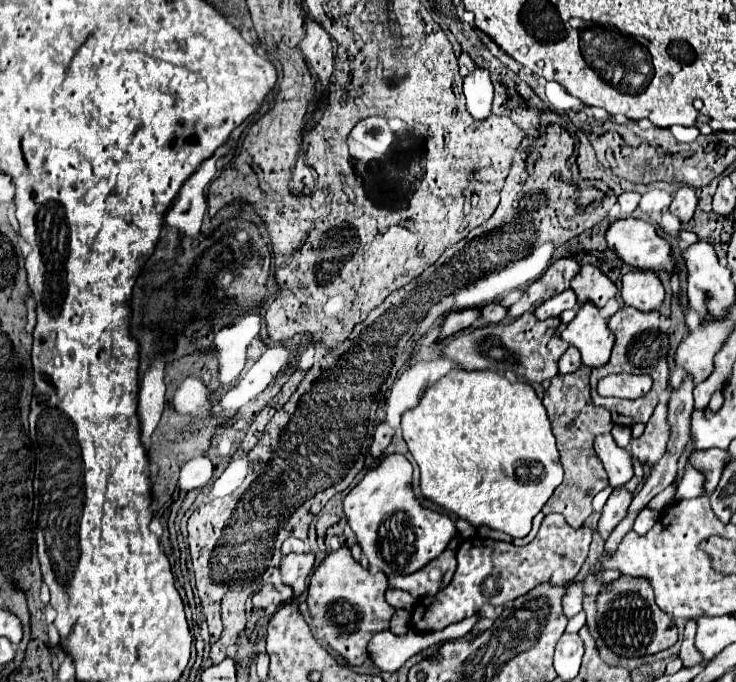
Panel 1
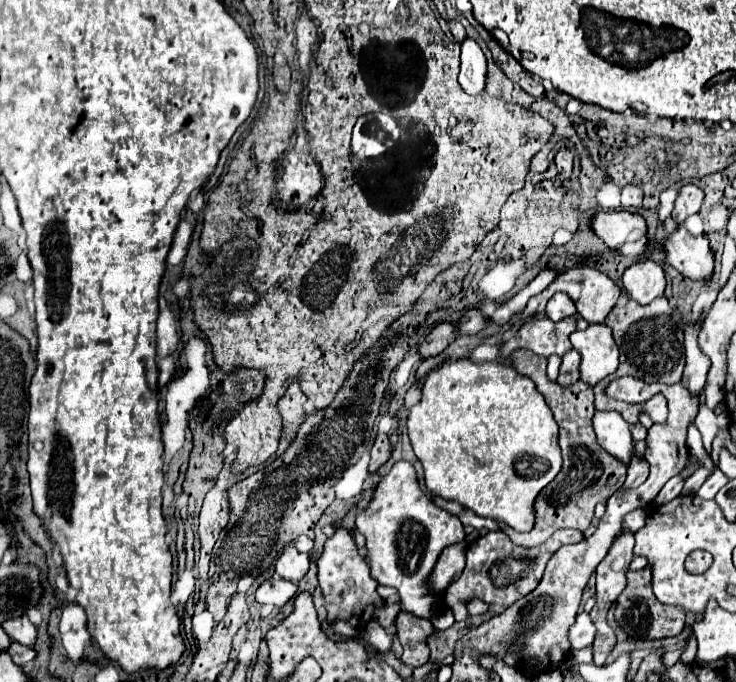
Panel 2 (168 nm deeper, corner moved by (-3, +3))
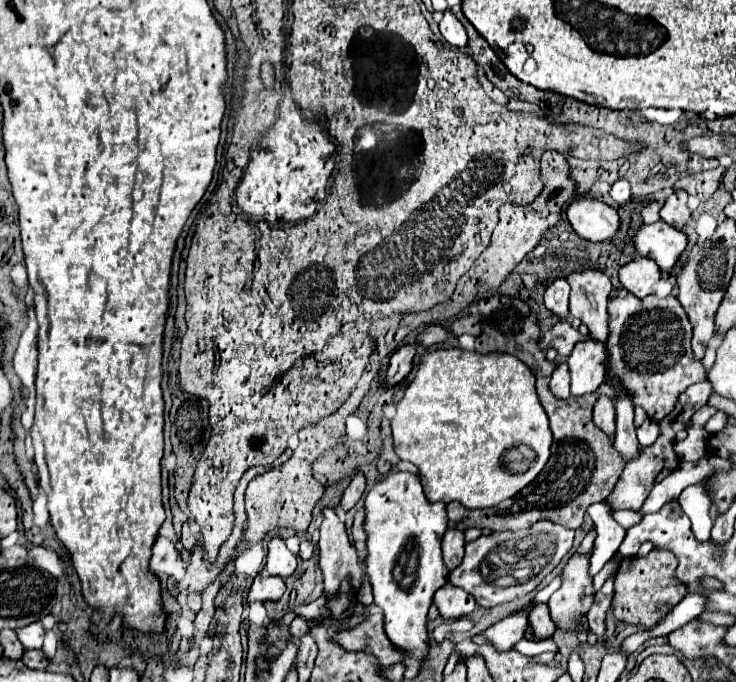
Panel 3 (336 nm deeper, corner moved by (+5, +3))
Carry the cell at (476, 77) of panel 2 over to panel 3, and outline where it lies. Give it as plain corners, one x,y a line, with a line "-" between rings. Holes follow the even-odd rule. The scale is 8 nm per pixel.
445,10
439,18
439,30
443,34
443,38
457,46
457,48
463,48
467,46
467,32
463,28
463,24
457,20
457,16
451,12
451,10

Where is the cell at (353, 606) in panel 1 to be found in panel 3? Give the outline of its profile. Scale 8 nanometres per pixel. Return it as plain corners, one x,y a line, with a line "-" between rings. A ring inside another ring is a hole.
331,508
323,510
319,550
321,550
319,566
323,570
327,596
333,596
337,592
337,588
341,586
345,576
351,576
351,582
357,590
361,584
363,566
359,564
357,550
349,542
349,536
345,532
345,524

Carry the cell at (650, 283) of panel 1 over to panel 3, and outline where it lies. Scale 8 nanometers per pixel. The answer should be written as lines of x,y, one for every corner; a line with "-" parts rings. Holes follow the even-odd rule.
651,258
631,260
619,270
619,280
625,290
637,298
645,298
655,292
655,284
659,282
659,266
651,262

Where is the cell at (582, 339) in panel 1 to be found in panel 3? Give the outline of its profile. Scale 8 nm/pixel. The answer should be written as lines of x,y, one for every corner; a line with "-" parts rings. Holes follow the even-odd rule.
595,340
579,342
567,364
571,370
571,396
591,394
605,380
605,348

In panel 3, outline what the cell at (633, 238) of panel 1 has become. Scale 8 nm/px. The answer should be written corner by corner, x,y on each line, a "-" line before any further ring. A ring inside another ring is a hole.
579,198
567,206
567,218
573,230
593,242
609,240
619,228
617,212
605,202
593,198

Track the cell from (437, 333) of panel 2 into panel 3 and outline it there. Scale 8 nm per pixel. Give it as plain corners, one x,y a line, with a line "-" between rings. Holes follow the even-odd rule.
413,342
413,344
405,344
399,350
395,350
381,386
391,388
391,386
399,384
411,372
411,362
413,362
413,356
415,356
415,348
417,348
417,344

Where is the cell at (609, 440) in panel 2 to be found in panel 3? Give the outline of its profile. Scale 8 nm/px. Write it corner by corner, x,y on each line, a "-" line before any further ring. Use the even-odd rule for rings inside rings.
601,394
597,398
595,408
593,408
593,420
607,436
615,434
615,406
613,406
613,400
609,396

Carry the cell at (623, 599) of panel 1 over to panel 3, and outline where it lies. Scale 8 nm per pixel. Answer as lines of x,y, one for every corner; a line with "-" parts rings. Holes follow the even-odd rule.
651,550
647,556
623,558
615,572
613,614
617,620
635,626
655,626
669,610
687,594
683,582
675,582
675,556
669,550

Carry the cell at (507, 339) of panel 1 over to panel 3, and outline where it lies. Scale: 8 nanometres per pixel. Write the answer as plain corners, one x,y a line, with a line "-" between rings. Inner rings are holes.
565,320
565,322
557,322
551,332
545,332
543,338
541,338
541,342
539,342
539,346
541,346
543,350
547,350
549,346
557,348
559,358
565,360
565,358
571,354
571,350
575,348
575,344
577,344
577,342
583,342
583,340
587,340
587,338
589,338
589,336
583,336
579,330
575,330
575,328
571,326
571,322

